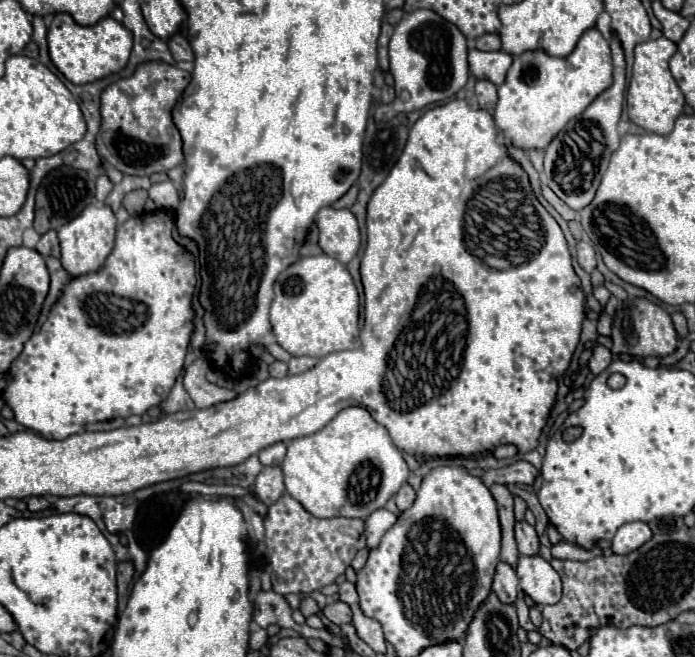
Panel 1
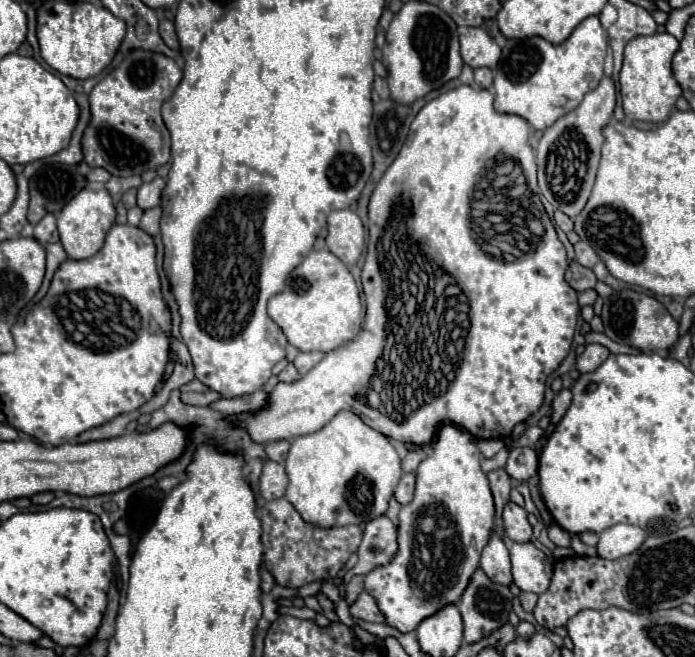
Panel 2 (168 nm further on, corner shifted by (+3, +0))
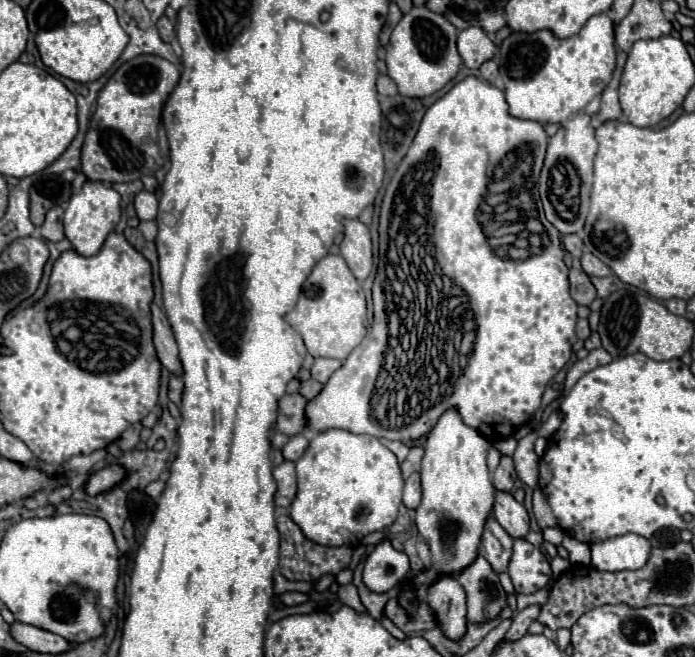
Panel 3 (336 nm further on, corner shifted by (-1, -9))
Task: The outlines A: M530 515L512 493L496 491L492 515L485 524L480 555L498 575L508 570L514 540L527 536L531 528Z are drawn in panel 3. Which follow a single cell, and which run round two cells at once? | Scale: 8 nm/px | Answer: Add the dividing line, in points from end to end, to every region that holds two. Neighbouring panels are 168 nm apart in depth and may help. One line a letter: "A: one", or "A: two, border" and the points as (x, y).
A: two, border (492, 514), (494, 519), (514, 539)

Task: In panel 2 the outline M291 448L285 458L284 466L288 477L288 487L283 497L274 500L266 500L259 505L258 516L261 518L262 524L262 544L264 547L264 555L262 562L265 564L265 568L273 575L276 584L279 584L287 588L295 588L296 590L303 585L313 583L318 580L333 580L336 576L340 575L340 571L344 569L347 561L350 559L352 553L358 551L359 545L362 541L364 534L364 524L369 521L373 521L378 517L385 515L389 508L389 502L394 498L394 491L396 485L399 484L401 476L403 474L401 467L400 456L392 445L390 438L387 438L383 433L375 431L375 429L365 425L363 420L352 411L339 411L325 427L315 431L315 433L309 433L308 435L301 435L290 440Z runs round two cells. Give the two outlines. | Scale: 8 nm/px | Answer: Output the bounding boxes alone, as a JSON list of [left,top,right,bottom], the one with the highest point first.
[[284,411,403,529],[259,496,364,590]]

